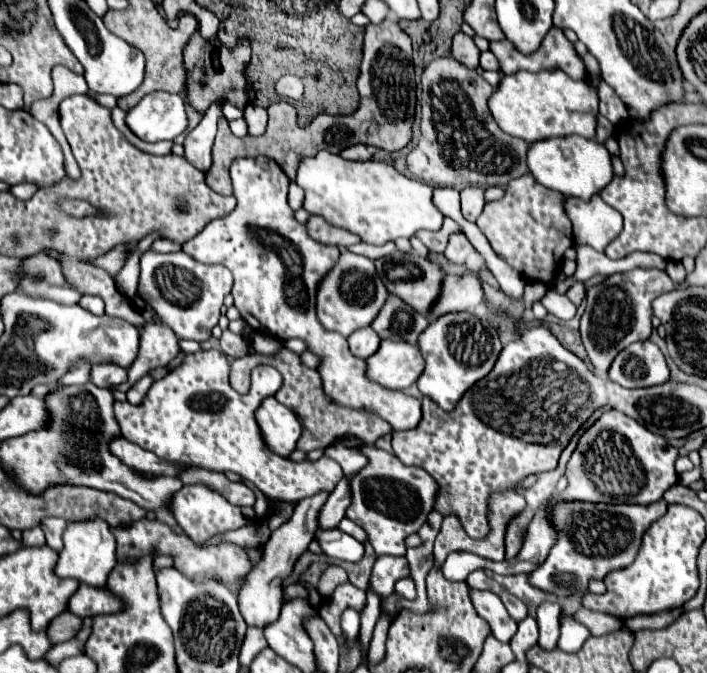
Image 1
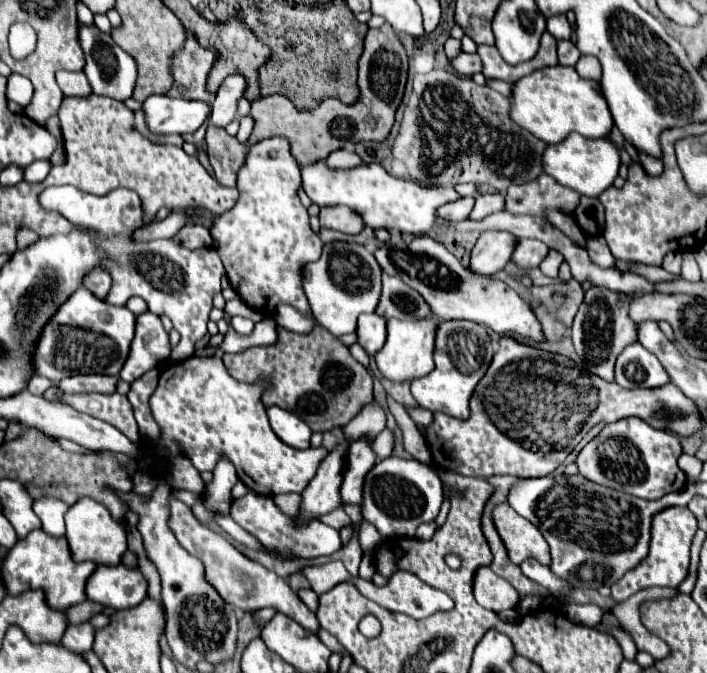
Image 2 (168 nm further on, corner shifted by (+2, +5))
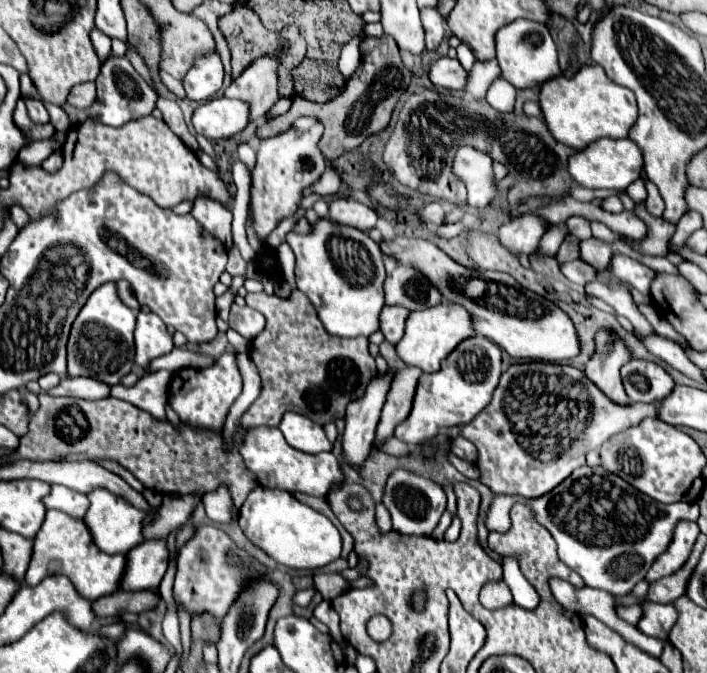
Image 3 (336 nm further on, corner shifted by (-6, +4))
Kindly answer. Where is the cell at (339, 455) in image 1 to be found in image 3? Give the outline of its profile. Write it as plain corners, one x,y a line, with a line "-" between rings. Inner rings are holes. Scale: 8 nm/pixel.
480,334
462,340
450,352
450,356
444,358
440,372
420,376
412,412
408,420
404,420
404,424
396,426
396,438
408,446
416,446
420,440
436,436
448,426
468,424
488,406
492,392
498,386
498,378
502,372
500,356
500,346

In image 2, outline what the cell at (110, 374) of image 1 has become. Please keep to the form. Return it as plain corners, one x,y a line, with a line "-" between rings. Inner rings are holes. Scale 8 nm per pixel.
76,375
56,383
60,393
112,393
116,391
116,377
108,375

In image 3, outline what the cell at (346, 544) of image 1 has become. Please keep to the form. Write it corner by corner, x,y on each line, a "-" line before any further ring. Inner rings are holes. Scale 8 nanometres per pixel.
256,486
240,508
240,528
270,558
290,568
322,568
342,554
342,538
334,524
284,490

